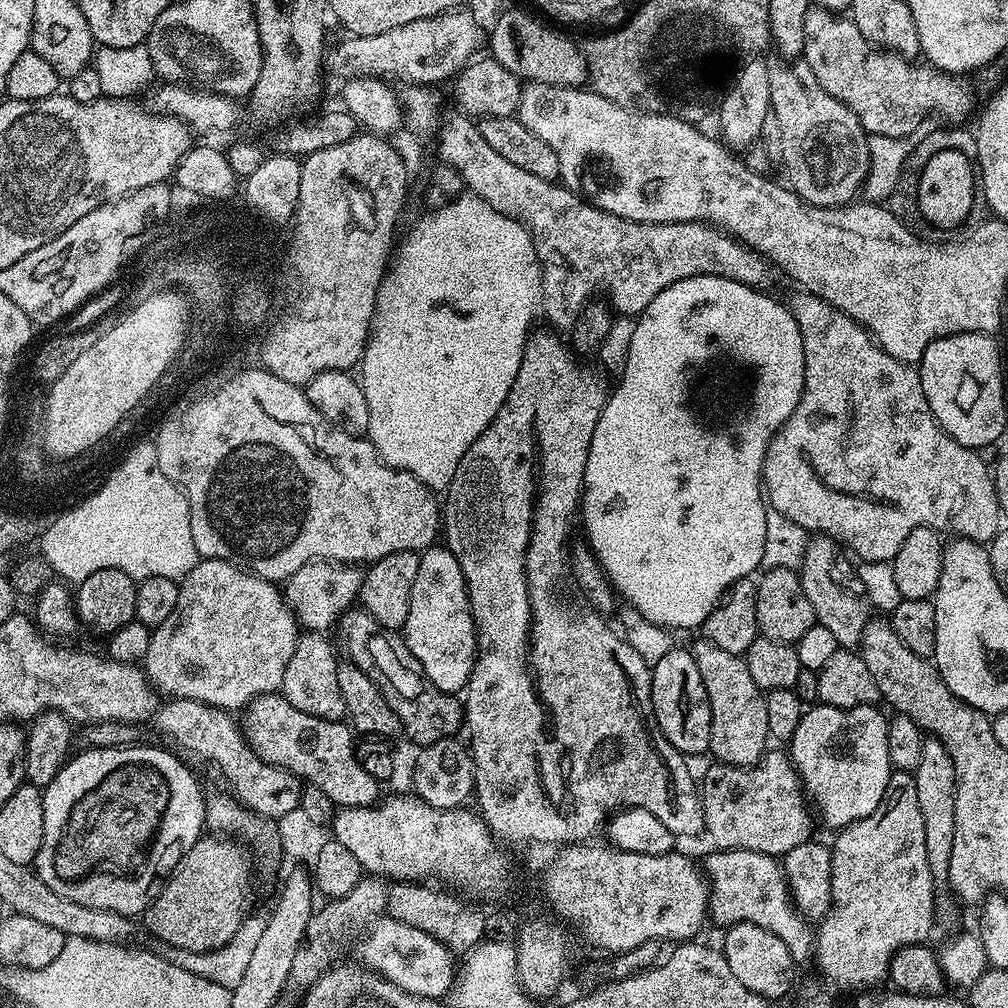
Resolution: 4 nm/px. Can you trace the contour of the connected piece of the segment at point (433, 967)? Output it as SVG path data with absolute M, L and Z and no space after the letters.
M391 918L381 919L373 923L371 928L372 933L364 940L363 963L367 967L384 976L403 992L433 998L444 998L449 995L454 984L452 979L457 979L458 968L457 965L452 965L454 956L445 944L441 944L439 940L422 930L414 930L414 926L406 926L406 922L398 922Z

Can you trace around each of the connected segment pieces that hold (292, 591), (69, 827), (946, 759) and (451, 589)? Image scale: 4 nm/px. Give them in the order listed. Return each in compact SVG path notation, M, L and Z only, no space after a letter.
M312 560L306 566L302 566L302 570L288 577L282 588L282 595L301 629L324 634L329 631L327 628L331 624L333 627L340 617L357 603L363 581L364 572L356 564L342 564L334 560Z
M113 746L110 748L89 747L89 752L80 752L69 759L60 771L43 789L44 813L46 826L42 834L40 853L34 861L34 871L37 876L54 890L54 894L62 894L62 898L70 898L70 902L78 902L82 906L90 906L98 910L112 910L129 918L139 917L152 902L152 897L160 891L162 882L171 876L174 869L187 852L200 839L206 828L206 796L200 789L191 770L179 760L181 757L175 751L167 752L164 748L136 748L137 746Z
M925 739L922 762L915 770L918 806L922 809L922 822L926 826L926 856L930 858L932 876L938 882L947 881L948 863L954 846L954 802L956 801L956 767L942 742Z
M428 550L420 556L414 586L410 586L410 608L402 629L402 639L424 669L424 677L437 688L451 694L467 689L477 655L477 627L472 619L468 597L456 583L462 580L453 570L452 553Z

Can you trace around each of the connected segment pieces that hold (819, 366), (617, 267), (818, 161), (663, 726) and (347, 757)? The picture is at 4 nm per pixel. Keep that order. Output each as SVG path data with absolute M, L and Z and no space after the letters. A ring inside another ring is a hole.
M800 290L797 293L792 304L790 303L790 311L796 317L804 343L804 392L800 396L794 415L776 431L775 436L768 443L768 453L764 459L762 473L762 488L766 493L766 500L771 511L782 515L785 512L802 512L802 510L796 510L796 494L790 494L790 488L788 488L788 468L796 468L796 452L800 454L800 448L802 448L802 460L804 460L806 468L810 470L810 476L816 480L818 486L826 488L826 492L846 496L846 498L864 500L864 502L886 508L886 510L882 510L882 528L876 528L876 524L872 524L872 536L880 536L879 533L884 532L884 524L892 524L892 520L896 520L896 524L900 524L900 520L904 520L904 524L908 524L908 528L904 528L904 532L907 534L910 534L910 530L915 528L926 527L943 530L945 533L947 533L946 531L952 532L948 534L956 538L991 542L1002 527L1001 521L998 519L1000 507L996 501L996 490L992 487L992 472L989 465L988 468L984 465L984 460L980 457L983 455L979 451L954 442L954 438L950 438L941 430L940 423L934 418L934 414L926 402L926 394L922 394L919 371L915 367L902 363L901 360L894 359L890 354L886 354L870 335L868 329L863 324L852 320L842 310L832 307L823 298L813 296L810 292ZM900 512L916 512L916 516L900 516Z
M518 166L518 172L514 172L514 210L501 210L501 213L519 220L527 228L532 235L536 257L546 262L546 270L550 274L546 278L550 282L546 291L554 296L554 305L549 310L549 323L557 330L571 330L584 305L597 295L599 288L608 291L607 299L617 313L620 311L624 316L636 318L659 292L679 280L695 276L721 276L758 286L770 269L769 261L755 248L711 224L640 224L637 220L624 220L594 207L584 197L559 183L526 174L522 166Z
M803 58L797 59L795 62L780 62L784 64L772 64L769 67L770 74L770 98L772 99L770 110L777 116L779 128L782 133L782 166L788 171L787 183L790 185L793 192L805 200L807 204L813 204L819 208L843 208L846 204L851 204L861 195L864 180L868 176L868 167L871 162L871 152L868 149L869 133L865 132L862 122L857 116L848 109L842 102L838 102L838 98L834 98L830 94L826 94L826 90L822 90L822 86L818 82L818 78L814 74L814 70L810 70L810 66Z
M673 646L661 660L651 665L652 713L662 735L685 757L700 756L709 751L712 742L712 711L696 665L695 655L680 646Z
M269 694L259 696L252 700L243 709L242 731L248 745L266 763L273 764L278 768L285 768L292 775L299 777L301 781L318 786L326 798L332 800L333 805L340 808L366 808L375 805L381 799L382 793L376 777L365 770L363 763L356 760L356 748L352 745L354 732L347 723L339 720L323 720L317 716L306 714L294 706L282 694Z

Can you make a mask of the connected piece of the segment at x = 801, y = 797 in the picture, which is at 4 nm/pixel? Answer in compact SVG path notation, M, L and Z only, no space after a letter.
M780 752L767 753L760 763L751 766L737 766L712 762L704 772L704 784L699 785L700 804L704 807L704 832L720 850L737 848L761 852L767 856L783 857L785 852L794 850L794 846L813 839L812 816L805 789L802 787L799 772L787 755Z

